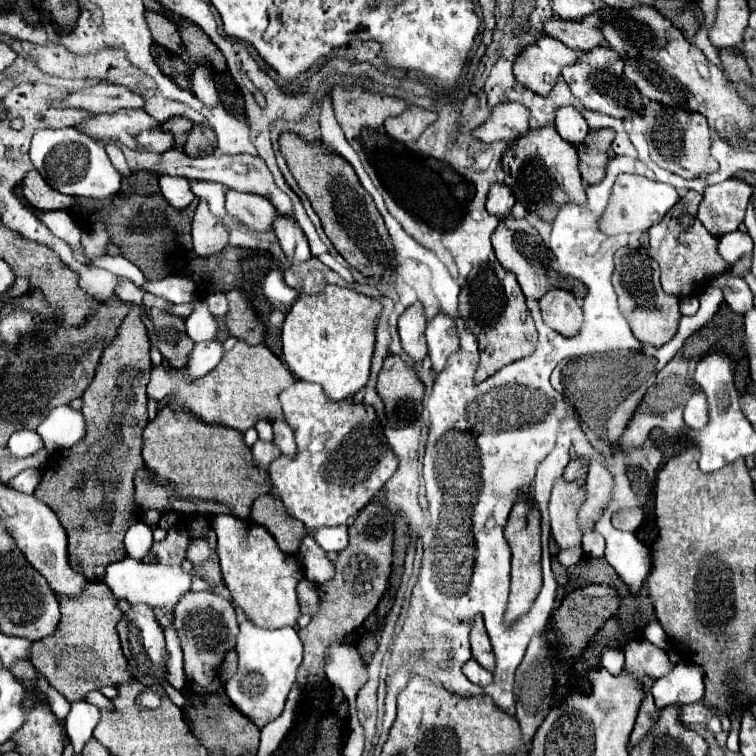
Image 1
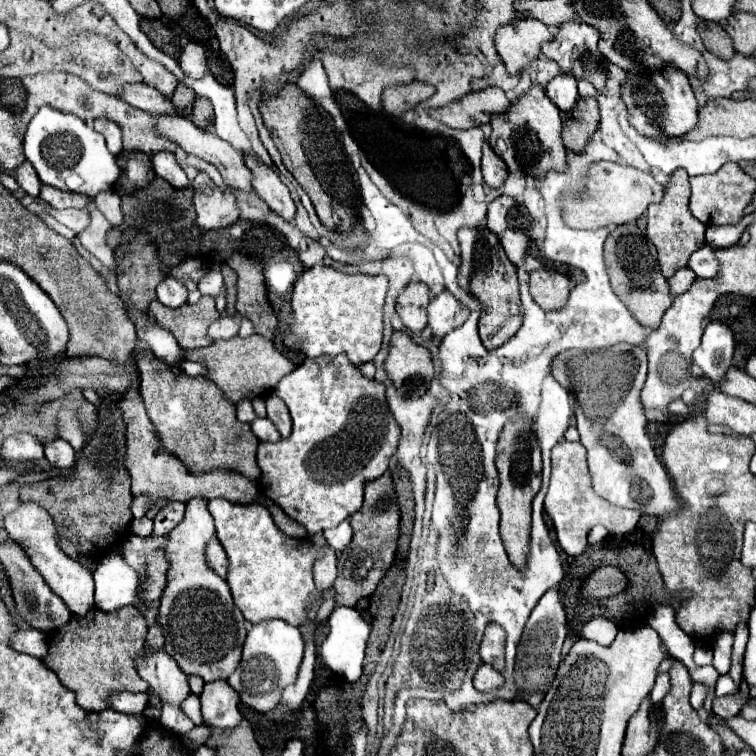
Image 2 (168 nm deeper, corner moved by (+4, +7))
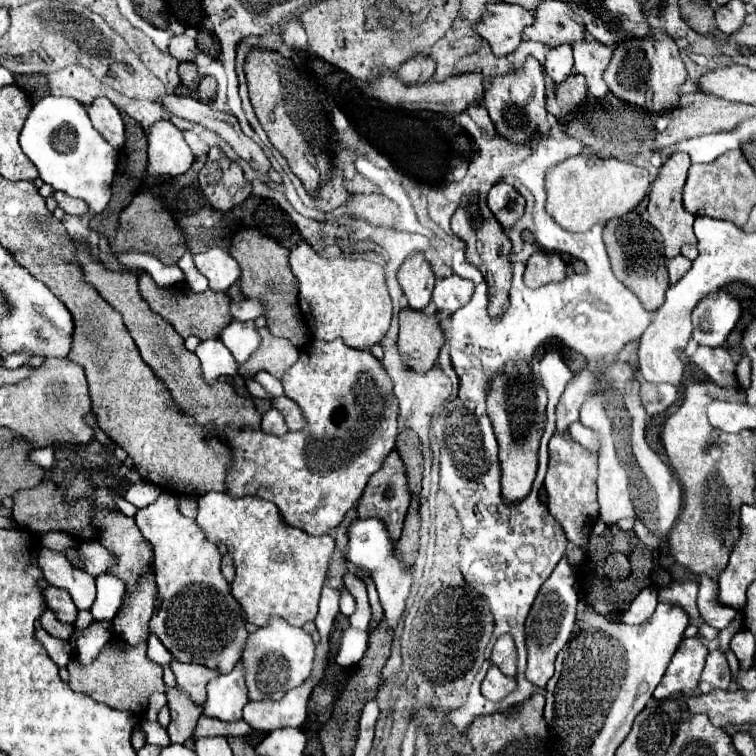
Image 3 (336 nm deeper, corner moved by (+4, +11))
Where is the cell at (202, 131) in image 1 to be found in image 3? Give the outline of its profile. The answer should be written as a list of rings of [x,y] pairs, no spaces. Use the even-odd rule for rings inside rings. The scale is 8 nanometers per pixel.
[[[204,76],[198,84],[198,98],[206,104],[210,104],[214,98],[216,98],[216,92],[218,92],[218,86],[216,86],[216,80],[212,76]]]

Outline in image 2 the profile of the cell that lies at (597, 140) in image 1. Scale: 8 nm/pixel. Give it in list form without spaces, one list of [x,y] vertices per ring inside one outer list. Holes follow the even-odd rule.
[[[578,98],[576,108],[568,116],[562,116],[562,120],[564,120],[564,130],[562,130],[564,146],[574,154],[582,154],[590,136],[600,126],[598,102],[594,98],[588,100]]]

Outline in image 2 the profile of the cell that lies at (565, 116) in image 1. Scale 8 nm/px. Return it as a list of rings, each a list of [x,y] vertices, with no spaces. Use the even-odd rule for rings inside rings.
[[[562,72],[550,80],[550,84],[546,86],[546,96],[560,108],[562,114],[568,114],[574,110],[576,102],[578,102],[578,88],[576,88],[576,80],[572,80],[572,76],[564,76]]]

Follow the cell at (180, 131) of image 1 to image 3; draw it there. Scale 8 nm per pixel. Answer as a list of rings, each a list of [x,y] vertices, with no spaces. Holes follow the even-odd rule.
[[[182,62],[178,72],[180,72],[180,78],[182,78],[182,84],[188,90],[196,90],[196,86],[200,84],[200,74],[198,74],[196,64],[194,62]]]

